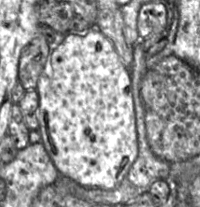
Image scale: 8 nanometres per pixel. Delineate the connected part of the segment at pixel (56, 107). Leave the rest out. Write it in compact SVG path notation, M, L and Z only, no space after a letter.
M89 29L82 33L65 34L64 40L51 51L48 61L38 79L36 91L39 96L39 126L37 131L40 133L41 143L45 147L59 174L69 181L85 188L111 190L124 181L130 167L138 155L138 138L130 69L123 64L112 42L98 29Z

